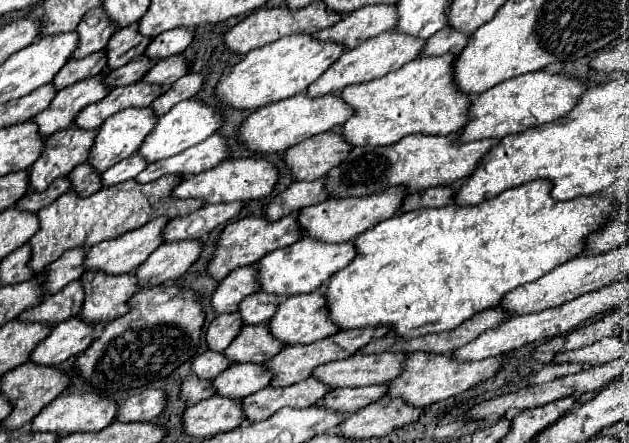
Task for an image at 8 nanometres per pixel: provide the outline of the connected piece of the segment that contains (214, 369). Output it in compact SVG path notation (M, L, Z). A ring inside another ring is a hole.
M204 352L202 356L198 356L192 364L192 372L198 376L198 378L204 378L204 380L212 380L216 376L220 376L226 368L230 368L232 362L226 360L226 354L224 352Z

